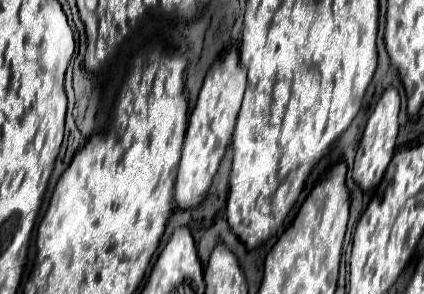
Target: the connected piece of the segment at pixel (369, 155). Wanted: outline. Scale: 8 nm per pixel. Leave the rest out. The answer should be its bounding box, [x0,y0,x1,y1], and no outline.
[353,87,399,191]

